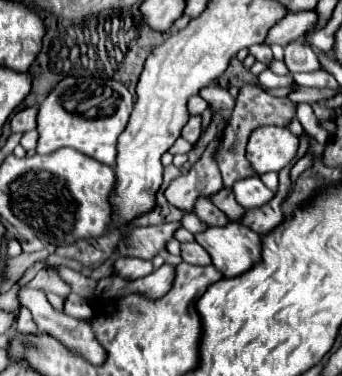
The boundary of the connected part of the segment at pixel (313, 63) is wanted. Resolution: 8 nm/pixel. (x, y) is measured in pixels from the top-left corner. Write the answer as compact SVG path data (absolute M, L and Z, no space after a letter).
M293 41L285 47L285 65L291 73L297 73L297 71L311 73L321 69L321 61L317 59L317 55L299 41Z

